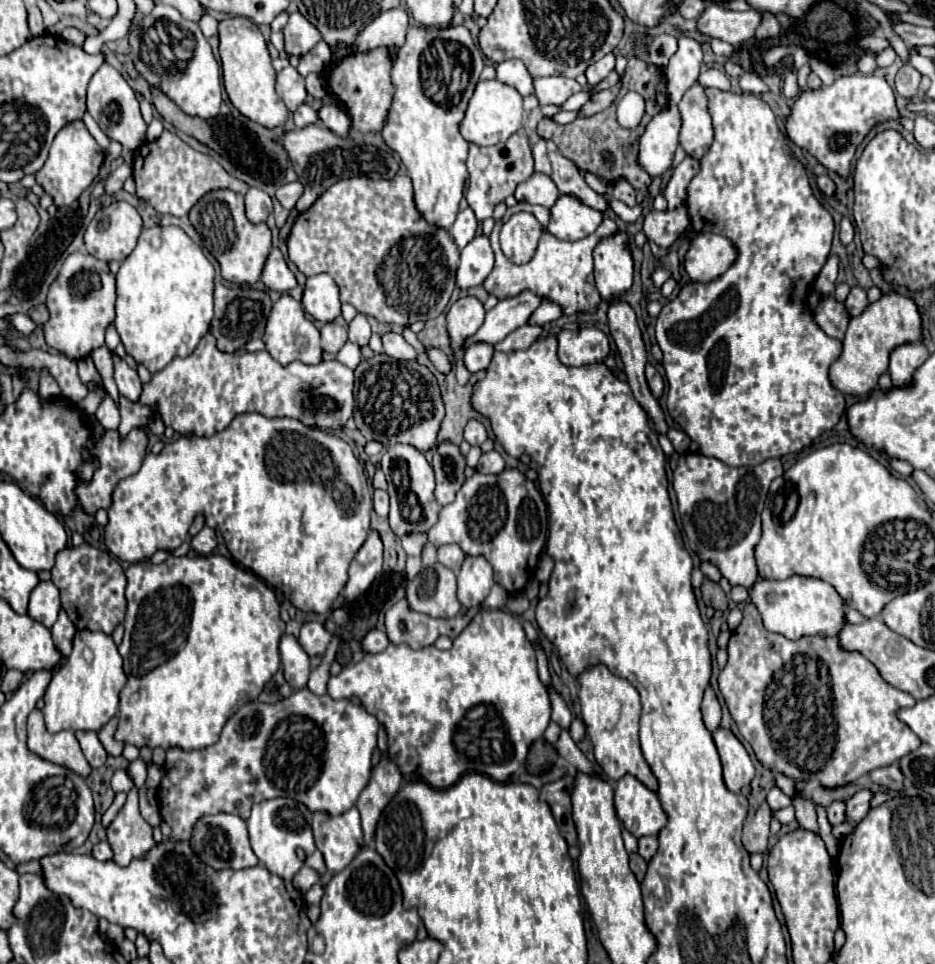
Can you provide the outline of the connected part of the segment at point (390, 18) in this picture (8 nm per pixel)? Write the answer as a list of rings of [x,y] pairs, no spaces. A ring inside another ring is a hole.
[[[402,7],[382,11],[358,37],[356,51],[372,51],[386,45],[402,45],[408,29],[408,15]]]

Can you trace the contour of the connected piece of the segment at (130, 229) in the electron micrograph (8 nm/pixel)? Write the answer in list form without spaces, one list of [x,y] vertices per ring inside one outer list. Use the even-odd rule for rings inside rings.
[[[114,201],[112,205],[100,209],[94,219],[90,221],[86,233],[84,233],[84,243],[90,255],[96,259],[102,259],[106,263],[110,261],[124,261],[136,247],[138,237],[142,233],[142,217],[140,213],[126,201]]]

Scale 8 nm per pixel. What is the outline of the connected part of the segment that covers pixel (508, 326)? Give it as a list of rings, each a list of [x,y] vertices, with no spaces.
[[[522,291],[514,297],[498,301],[498,305],[486,313],[484,325],[478,329],[476,337],[468,341],[468,345],[472,345],[474,341],[484,341],[492,345],[504,341],[506,335],[528,323],[530,315],[538,309],[540,303],[542,299],[532,291]]]

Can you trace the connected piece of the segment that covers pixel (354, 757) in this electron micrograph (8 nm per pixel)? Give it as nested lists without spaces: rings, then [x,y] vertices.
[[[300,689],[296,693],[292,693],[290,697],[278,701],[278,703],[258,703],[258,701],[250,701],[250,703],[244,703],[230,719],[228,723],[224,725],[222,729],[222,735],[220,735],[220,741],[206,747],[206,749],[198,749],[198,751],[184,751],[180,747],[172,747],[172,749],[166,749],[166,763],[164,763],[164,777],[162,777],[162,783],[158,787],[158,805],[160,805],[160,815],[162,819],[172,827],[172,835],[168,837],[170,841],[186,841],[188,839],[188,833],[192,831],[192,825],[196,823],[196,817],[202,817],[202,815],[212,815],[212,813],[220,813],[220,811],[226,811],[226,813],[232,813],[232,815],[238,815],[242,819],[248,819],[250,817],[250,807],[252,803],[260,803],[264,799],[274,799],[274,797],[290,797],[294,801],[300,801],[304,803],[310,811],[324,811],[324,813],[330,813],[330,815],[340,815],[344,811],[348,811],[350,807],[354,807],[360,791],[368,785],[370,781],[370,769],[372,769],[372,753],[376,749],[376,733],[378,733],[378,721],[376,717],[372,717],[362,705],[354,705],[352,701],[348,699],[332,699],[328,695],[314,695],[310,689]]]

